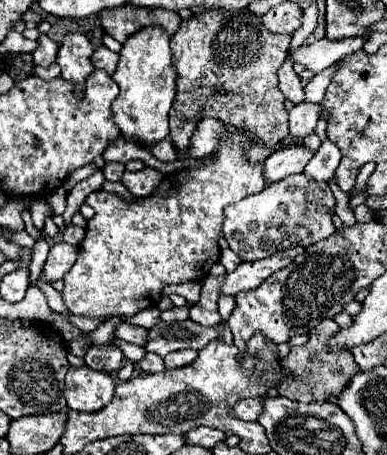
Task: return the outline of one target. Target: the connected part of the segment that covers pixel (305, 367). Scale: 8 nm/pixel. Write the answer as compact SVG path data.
M327 318L309 332L309 342L305 346L291 348L291 352L281 360L281 368L287 378L277 384L279 396L295 402L327 402L337 398L339 392L345 390L349 376L353 376L353 372L359 372L359 366L353 362L351 352L329 352L329 336L337 332L337 322Z

